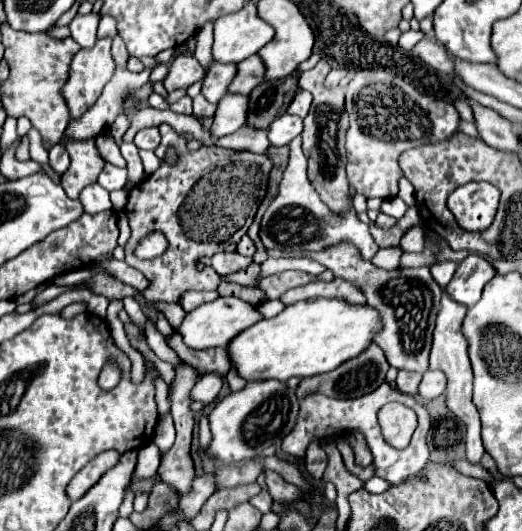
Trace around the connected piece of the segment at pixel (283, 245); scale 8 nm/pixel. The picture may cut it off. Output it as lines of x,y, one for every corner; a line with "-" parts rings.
296,136
290,142
290,162
280,182
280,192
262,218
260,240
264,242
264,246
292,252
318,252
330,248
332,244
350,242
356,244
360,256
370,262
378,252
378,244
372,240
366,224
356,218
354,210
348,210
344,216
338,216
326,204
322,204
308,182
307,165
308,159
302,154
302,138

